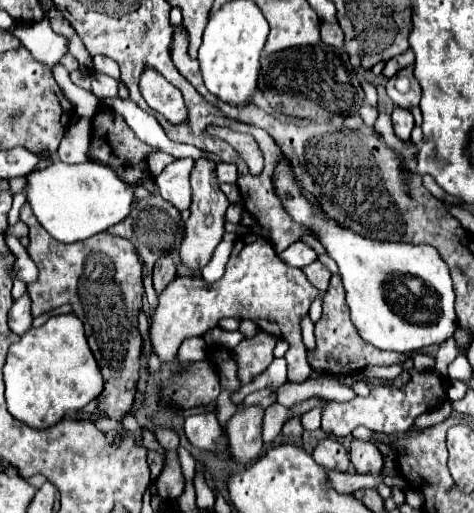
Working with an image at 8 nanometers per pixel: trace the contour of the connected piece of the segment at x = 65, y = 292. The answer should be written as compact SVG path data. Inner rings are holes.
M29 203L21 207L19 219L29 227L27 253L39 269L35 283L27 285L31 297L31 313L39 317L49 309L71 305L73 315L85 325L87 343L95 355L95 361L103 375L103 391L97 397L99 411L117 423L131 411L137 381L139 381L139 355L141 335L137 329L137 317L141 311L143 281L141 281L141 257L129 239L97 233L81 243L59 243L37 223Z

